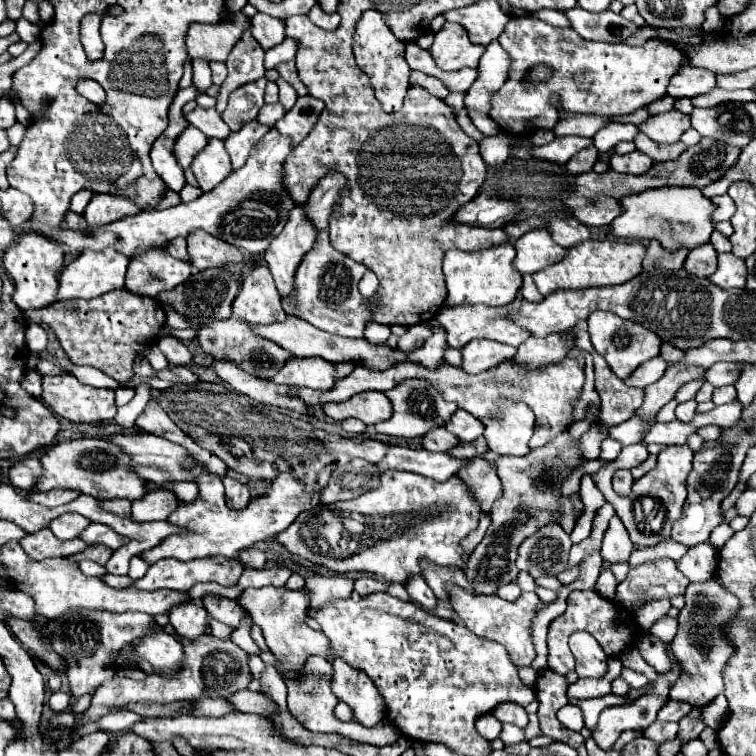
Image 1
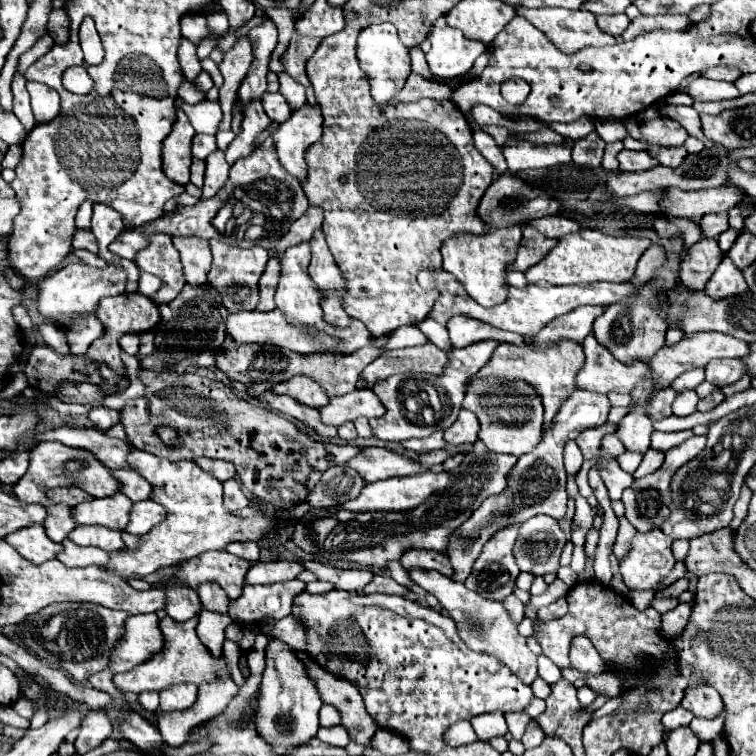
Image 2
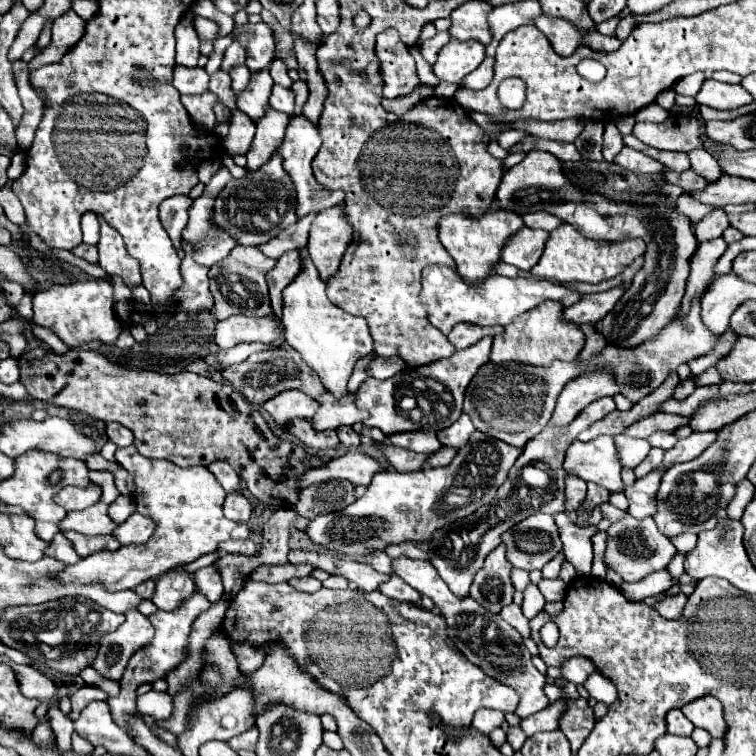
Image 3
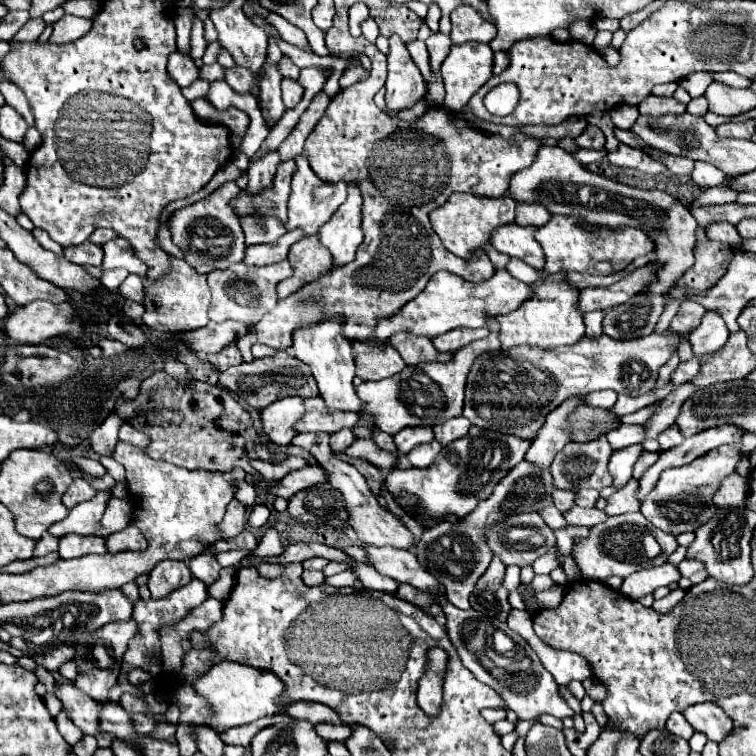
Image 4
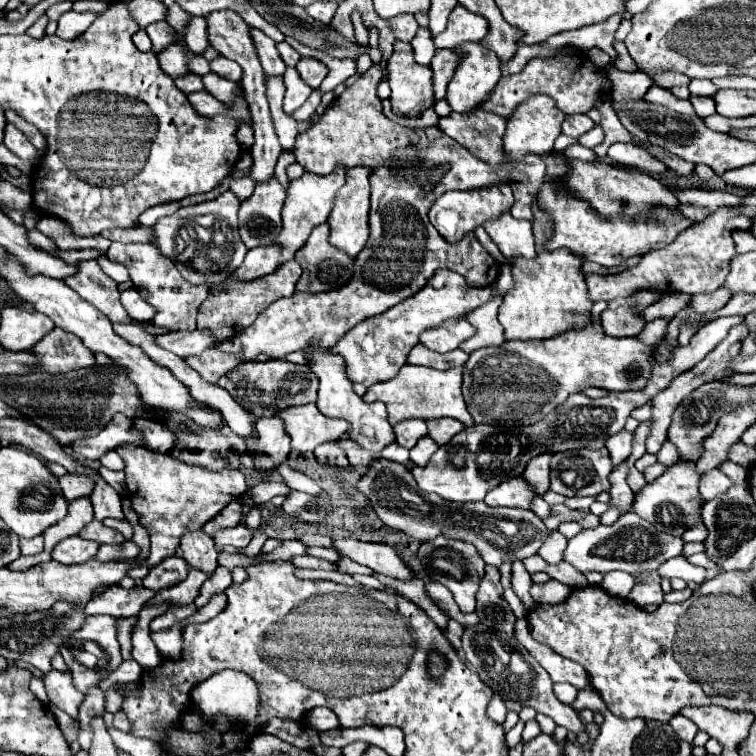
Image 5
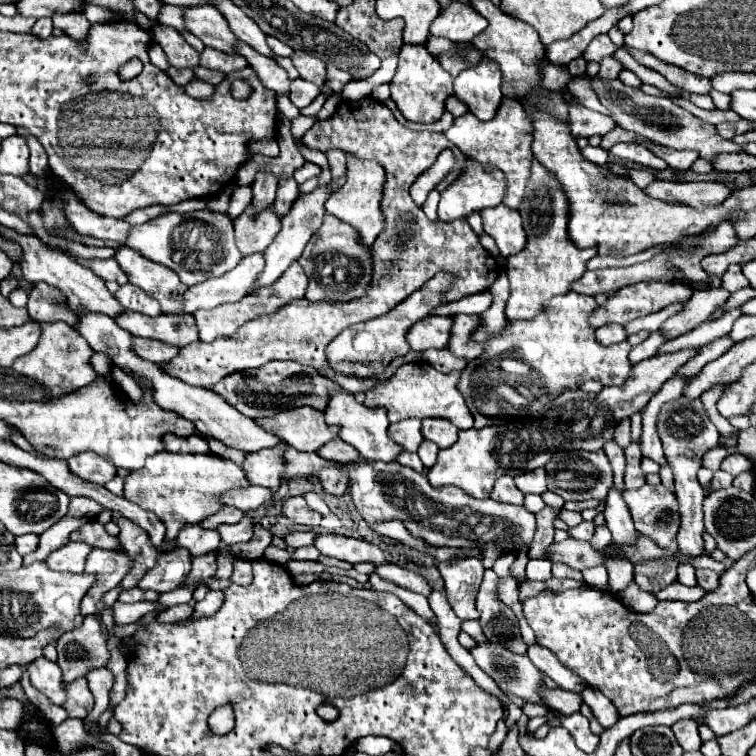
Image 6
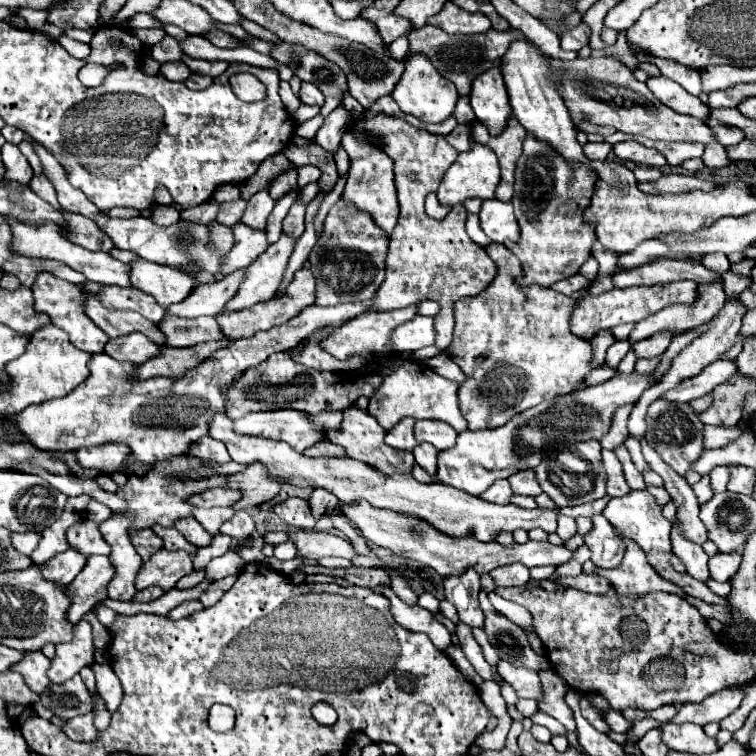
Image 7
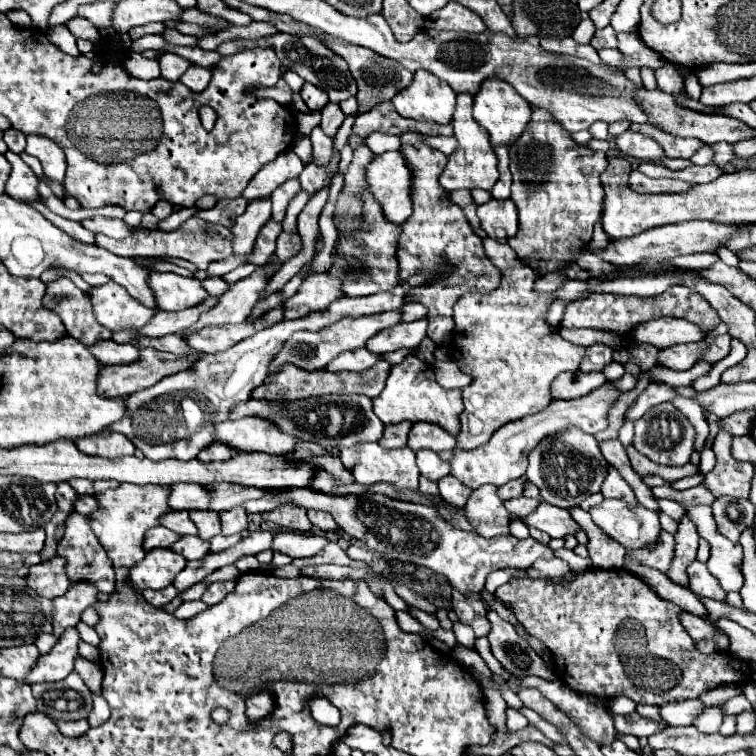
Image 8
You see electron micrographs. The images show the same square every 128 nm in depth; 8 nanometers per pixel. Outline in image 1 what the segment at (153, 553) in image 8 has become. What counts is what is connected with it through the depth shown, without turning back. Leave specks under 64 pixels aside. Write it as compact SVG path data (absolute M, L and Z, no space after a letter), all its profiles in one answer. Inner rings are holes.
M188 602L188 606L174 606L170 610L170 624L174 626L176 634L196 640L206 634L208 630L208 612L200 602Z

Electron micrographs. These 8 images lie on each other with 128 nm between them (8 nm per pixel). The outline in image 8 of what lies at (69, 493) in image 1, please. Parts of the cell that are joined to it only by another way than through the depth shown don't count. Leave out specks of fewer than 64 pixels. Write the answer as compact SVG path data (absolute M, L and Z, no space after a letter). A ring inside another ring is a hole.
M102 432L96 436L82 438L76 446L80 452L88 456L100 456L100 458L110 458L110 460L130 456L136 450L132 442L124 438L124 434L116 434L116 432Z

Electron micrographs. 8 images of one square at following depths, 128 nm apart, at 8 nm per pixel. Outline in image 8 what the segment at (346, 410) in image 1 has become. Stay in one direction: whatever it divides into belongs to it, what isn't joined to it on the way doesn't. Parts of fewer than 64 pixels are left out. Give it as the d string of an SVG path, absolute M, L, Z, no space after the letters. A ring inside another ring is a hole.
M248 416L240 420L220 422L216 428L216 442L230 442L246 452L266 452L276 456L286 456L294 452L298 438L284 432L268 418Z

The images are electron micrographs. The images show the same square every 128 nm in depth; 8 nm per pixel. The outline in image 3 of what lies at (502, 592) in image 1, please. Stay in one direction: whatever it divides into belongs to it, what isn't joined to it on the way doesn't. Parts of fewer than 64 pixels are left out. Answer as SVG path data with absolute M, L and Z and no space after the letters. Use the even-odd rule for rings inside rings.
M508 604L502 608L500 616L510 624L514 626L522 636L528 636L530 634L530 628L528 628L528 618L522 614L520 606L518 604Z

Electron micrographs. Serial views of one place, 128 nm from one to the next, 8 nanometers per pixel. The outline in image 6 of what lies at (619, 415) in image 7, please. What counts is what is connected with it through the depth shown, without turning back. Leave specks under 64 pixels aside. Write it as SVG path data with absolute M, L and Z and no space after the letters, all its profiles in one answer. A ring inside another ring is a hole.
M626 418L624 422L620 422L620 426L616 426L616 432L614 432L614 440L626 448L630 444L630 420Z

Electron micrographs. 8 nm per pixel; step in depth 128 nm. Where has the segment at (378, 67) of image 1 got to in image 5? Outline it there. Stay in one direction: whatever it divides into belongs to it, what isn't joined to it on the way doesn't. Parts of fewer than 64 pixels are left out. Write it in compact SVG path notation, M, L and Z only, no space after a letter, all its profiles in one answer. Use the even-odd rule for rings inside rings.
M408 42L394 44L394 54L388 58L388 84L392 88L392 112L398 116L420 116L434 104L432 70L430 66L416 66Z

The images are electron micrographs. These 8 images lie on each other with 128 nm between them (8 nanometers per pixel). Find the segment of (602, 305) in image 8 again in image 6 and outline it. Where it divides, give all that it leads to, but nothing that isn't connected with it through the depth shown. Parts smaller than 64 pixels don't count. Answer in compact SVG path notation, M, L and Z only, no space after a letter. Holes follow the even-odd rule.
M640 282L640 284L632 284L632 286L618 290L616 294L612 294L604 306L598 306L598 310L590 316L592 326L600 328L604 324L626 324L626 322L632 322L640 316L658 312L672 302L686 302L686 300L690 300L690 296L692 296L692 288L684 282Z

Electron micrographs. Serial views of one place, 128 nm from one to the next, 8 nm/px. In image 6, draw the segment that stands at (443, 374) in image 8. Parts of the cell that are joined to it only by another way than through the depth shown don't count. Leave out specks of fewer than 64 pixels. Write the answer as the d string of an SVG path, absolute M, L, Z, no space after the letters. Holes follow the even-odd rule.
M370 98L342 102L338 110L322 120L316 122L304 136L302 144L310 150L330 152L342 150L356 158L376 160L384 166L386 182L384 182L384 196L380 210L384 214L384 230L378 234L372 250L372 280L366 288L364 296L350 300L350 302L310 302L306 298L298 298L288 302L286 306L278 308L274 314L260 316L248 324L244 324L236 334L226 338L216 338L210 344L192 342L180 350L180 354L164 364L168 374L180 378L192 386L212 388L218 380L228 374L240 370L260 368L272 360L294 360L312 368L326 368L326 354L324 348L332 342L346 326L356 322L366 322L370 318L382 316L408 298L414 290L418 290L424 282L428 282L436 272L452 272L458 274L458 282L452 283L452 288L442 298L444 303L458 301L464 296L484 292L492 286L498 278L500 268L496 260L482 248L478 236L468 226L468 222L432 222L426 214L412 204L408 194L412 182L418 174L428 170L438 154L444 148L452 148L456 154L454 170L438 184L438 190L450 186L464 170L466 156L444 136L436 132L414 132L402 124L398 124L392 112L380 104L372 102ZM428 350L422 352L422 360L430 366L434 366L440 372L452 372L452 370L462 370L466 366L466 358L454 356L450 350Z

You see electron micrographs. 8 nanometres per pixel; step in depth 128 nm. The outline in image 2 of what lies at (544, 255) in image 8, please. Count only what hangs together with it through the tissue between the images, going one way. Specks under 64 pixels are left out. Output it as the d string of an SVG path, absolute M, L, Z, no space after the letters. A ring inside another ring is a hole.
M526 340L524 346L500 344L496 348L496 354L492 354L492 360L488 362L488 366L484 366L468 382L468 386L474 380L490 378L490 376L504 378L504 380L524 380L524 382L528 382L536 390L536 394L540 396L540 400L542 400L542 406L544 406L544 424L542 424L542 430L546 432L550 428L554 416L558 414L560 406L576 390L576 374L582 370L582 366L584 366L584 352L582 352L582 346L576 344L576 342L564 340L564 342L560 342L560 346L552 346L546 352L534 352L530 340Z

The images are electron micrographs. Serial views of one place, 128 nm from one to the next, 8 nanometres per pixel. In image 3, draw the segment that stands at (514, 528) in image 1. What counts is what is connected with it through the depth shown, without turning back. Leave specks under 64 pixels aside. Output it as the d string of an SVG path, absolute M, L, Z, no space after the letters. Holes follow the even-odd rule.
M496 546L484 560L484 566L476 572L470 586L470 596L490 612L498 614L502 606L512 602L514 586L510 580L512 564L506 560L506 546Z

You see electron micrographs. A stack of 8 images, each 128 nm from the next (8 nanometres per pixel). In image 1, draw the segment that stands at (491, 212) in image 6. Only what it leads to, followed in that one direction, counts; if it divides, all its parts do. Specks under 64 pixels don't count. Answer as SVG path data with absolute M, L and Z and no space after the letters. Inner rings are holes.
M532 230L524 234L516 244L514 266L520 274L534 274L550 264L558 264L566 258L566 250L552 240L548 230Z

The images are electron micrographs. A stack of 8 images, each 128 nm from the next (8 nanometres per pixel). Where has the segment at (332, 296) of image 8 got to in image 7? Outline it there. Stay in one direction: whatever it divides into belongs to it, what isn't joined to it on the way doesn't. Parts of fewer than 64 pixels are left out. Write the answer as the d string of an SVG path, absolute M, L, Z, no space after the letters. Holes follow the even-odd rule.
M300 268L296 274L294 274L294 280L288 284L286 292L282 296L274 296L272 300L268 302L260 302L252 308L246 308L246 310L234 310L234 312L220 312L216 318L220 330L224 332L226 338L248 338L260 330L270 330L272 326L278 326L278 324L284 324L288 318L296 316L300 310L304 310L306 306L312 306L314 304L314 278L312 278L312 272L308 268Z

